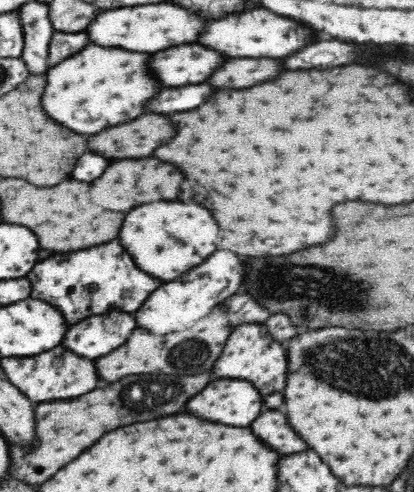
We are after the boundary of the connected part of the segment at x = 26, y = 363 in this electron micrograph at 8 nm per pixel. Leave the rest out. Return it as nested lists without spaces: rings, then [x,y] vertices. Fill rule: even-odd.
[[[56,346],[54,350],[48,350],[44,354],[32,356],[32,358],[2,358],[2,368],[8,374],[10,382],[18,386],[30,400],[44,402],[44,400],[64,400],[64,398],[76,398],[80,394],[92,392],[100,378],[96,372],[96,366],[88,358],[80,358],[78,354],[66,350],[64,346]],[[54,358],[62,358],[62,366],[54,366]]]

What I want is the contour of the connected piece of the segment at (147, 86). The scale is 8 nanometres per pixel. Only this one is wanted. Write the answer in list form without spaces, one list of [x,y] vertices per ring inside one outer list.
[[[88,44],[76,56],[48,70],[44,110],[52,120],[84,136],[94,136],[110,126],[130,122],[144,114],[146,102],[160,94],[162,88],[162,84],[152,76],[148,62],[150,54]]]

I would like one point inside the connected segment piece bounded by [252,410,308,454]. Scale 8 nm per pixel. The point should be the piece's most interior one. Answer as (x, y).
(273, 426)

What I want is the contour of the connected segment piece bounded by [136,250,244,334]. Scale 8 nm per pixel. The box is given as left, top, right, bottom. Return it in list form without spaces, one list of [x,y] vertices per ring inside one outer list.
[[[216,250],[216,254],[208,256],[200,266],[188,270],[182,280],[168,282],[160,286],[136,312],[138,326],[150,330],[152,334],[168,334],[190,328],[192,324],[208,314],[210,308],[222,304],[226,298],[240,292],[238,288],[244,282],[244,264],[230,250]]]

